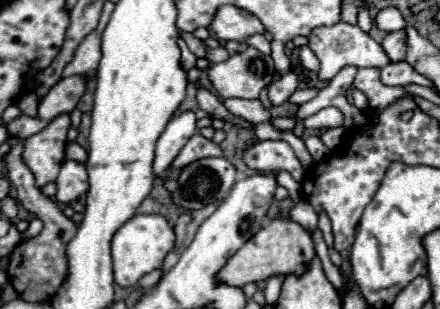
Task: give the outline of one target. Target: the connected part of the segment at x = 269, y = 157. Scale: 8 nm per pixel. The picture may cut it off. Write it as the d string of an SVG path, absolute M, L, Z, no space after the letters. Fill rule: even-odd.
M257 140L243 150L243 162L259 172L287 170L297 182L301 182L305 176L293 148L283 140Z

